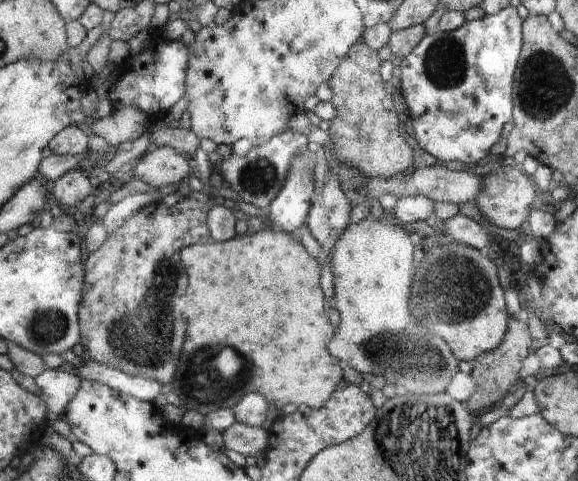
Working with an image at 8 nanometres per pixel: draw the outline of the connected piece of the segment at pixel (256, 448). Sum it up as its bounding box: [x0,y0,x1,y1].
[222,420,269,457]

